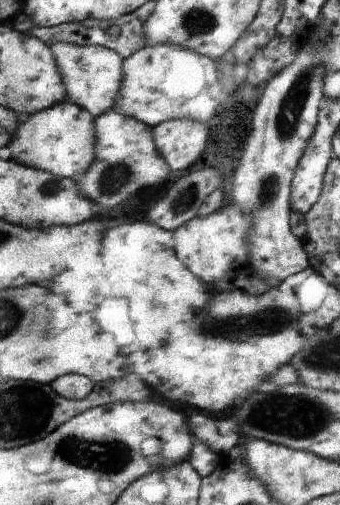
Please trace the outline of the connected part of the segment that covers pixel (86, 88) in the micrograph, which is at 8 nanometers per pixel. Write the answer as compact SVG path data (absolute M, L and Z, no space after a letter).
M53 42L50 46L55 50L63 76L66 77L67 90L70 93L68 100L86 108L96 118L113 112L118 107L119 98L123 96L123 88L126 87L126 58L119 52L101 45L79 46Z

